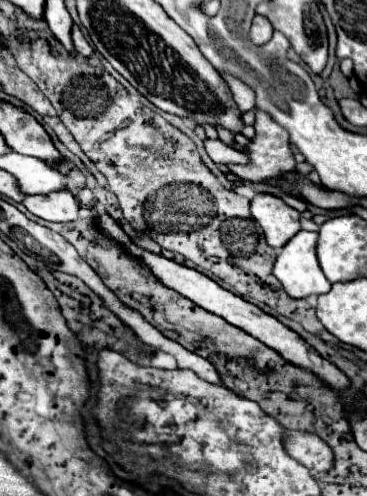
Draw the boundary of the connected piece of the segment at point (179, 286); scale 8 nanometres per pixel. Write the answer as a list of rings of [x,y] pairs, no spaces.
[[[101,211],[99,215],[95,215],[95,227],[105,235],[105,237],[111,237],[113,241],[119,241],[119,245],[123,245],[123,249],[127,249],[127,253],[131,253],[131,257],[139,257],[139,261],[143,261],[143,265],[147,265],[151,269],[151,273],[155,273],[155,277],[159,279],[161,285],[167,285],[169,289],[177,291],[179,295],[183,297],[189,297],[189,301],[193,301],[195,305],[199,305],[201,309],[209,311],[209,313],[215,313],[219,317],[223,317],[227,323],[247,331],[249,335],[253,335],[255,339],[259,339],[261,343],[265,343],[267,347],[275,349],[279,355],[283,355],[287,361],[291,361],[293,365],[299,365],[303,369],[311,369],[315,375],[319,375],[325,383],[329,383],[333,389],[345,389],[349,387],[349,379],[335,367],[331,365],[327,359],[319,357],[319,353],[315,353],[315,349],[311,349],[311,345],[307,345],[307,341],[303,341],[295,331],[287,329],[283,323],[279,323],[273,315],[267,315],[263,313],[257,305],[241,299],[239,295],[233,295],[231,291],[223,289],[219,283],[215,283],[213,279],[209,279],[207,275],[195,271],[195,269],[189,269],[185,265],[179,265],[171,259],[165,259],[161,255],[155,255],[151,251],[145,251],[141,247],[137,247],[125,233],[123,229],[109,217],[109,213]]]

